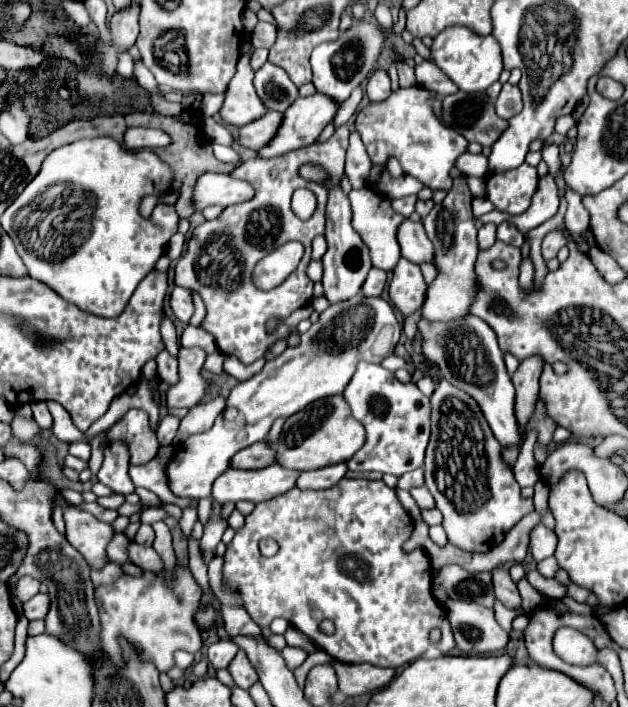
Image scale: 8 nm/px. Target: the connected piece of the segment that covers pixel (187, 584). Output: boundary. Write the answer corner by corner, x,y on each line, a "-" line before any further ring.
176,565
174,571
162,573
142,571
140,577
122,573
114,583
96,587
96,605
100,607
100,639
102,651
114,667
124,667
120,639
134,647
144,663
154,663
160,673
174,667
174,653
198,653
202,649
202,635
194,623
194,613
202,599
202,587
196,583
188,567

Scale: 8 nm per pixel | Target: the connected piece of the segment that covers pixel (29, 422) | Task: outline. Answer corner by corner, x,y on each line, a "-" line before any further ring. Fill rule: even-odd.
14,417
12,421
12,429
14,429
14,437
20,441
32,441
36,437
40,437
42,429
34,423
34,419
24,419
24,417

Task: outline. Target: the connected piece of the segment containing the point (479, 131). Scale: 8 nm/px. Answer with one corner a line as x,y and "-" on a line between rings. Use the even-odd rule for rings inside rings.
458,91
442,99
444,121
460,131
468,141
476,141
482,147
492,147
492,143
508,127
508,121
498,117
494,111
494,101
488,95
476,93
476,111
474,111
474,93

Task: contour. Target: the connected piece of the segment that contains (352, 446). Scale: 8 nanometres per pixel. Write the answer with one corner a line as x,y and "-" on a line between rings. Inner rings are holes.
332,395
328,399
318,399
298,411
296,415
288,417
278,439
278,453
276,461
282,467
296,469
296,471
310,471
320,469
324,465
334,465
348,461
364,443
364,425
352,419
348,411
348,403
344,403
342,395

